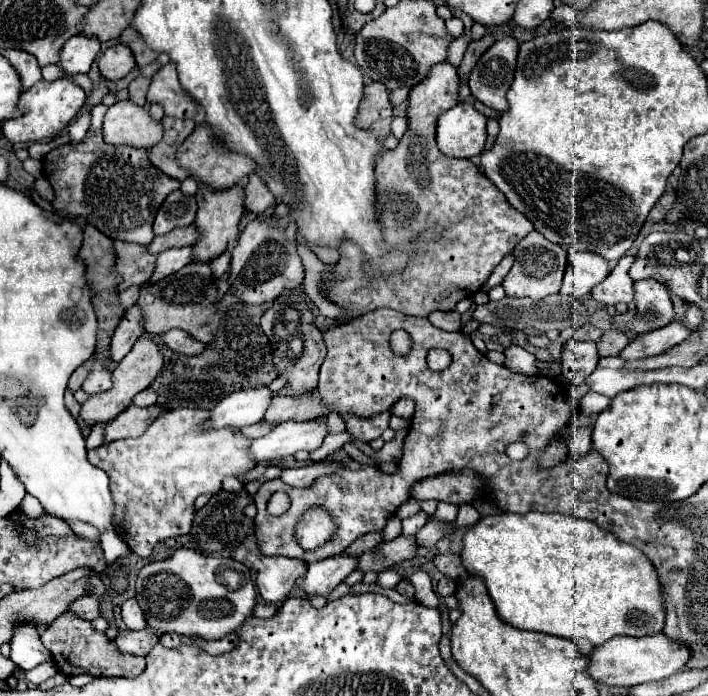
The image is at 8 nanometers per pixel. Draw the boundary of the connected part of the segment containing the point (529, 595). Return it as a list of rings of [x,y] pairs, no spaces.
[[[561,513],[489,515],[465,533],[461,557],[469,573],[485,579],[499,617],[517,629],[531,629],[567,639],[585,637],[593,645],[603,645],[615,635],[643,637],[663,631],[665,601],[653,563],[643,551],[631,543],[619,541],[593,521]]]

